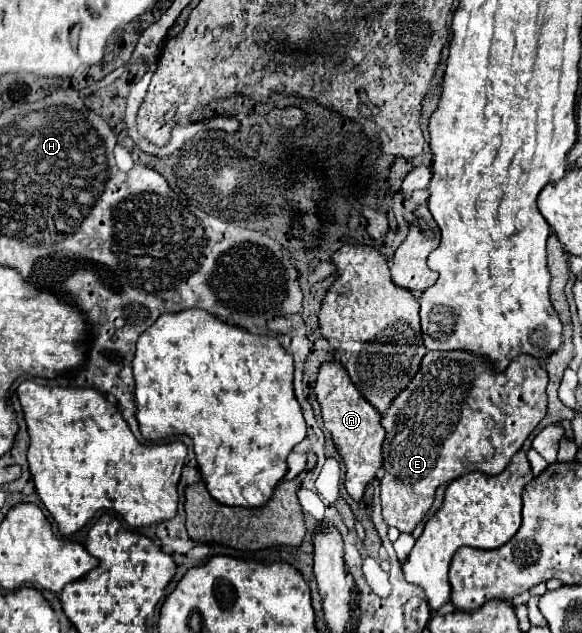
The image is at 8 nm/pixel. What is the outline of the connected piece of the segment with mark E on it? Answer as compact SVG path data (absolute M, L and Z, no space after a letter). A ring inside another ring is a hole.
M466 350L428 352L422 358L416 376L394 398L394 402L382 416L382 426L386 430L382 450L384 478L380 482L384 522L398 528L400 532L412 532L430 510L434 502L434 492L440 484L476 470L486 474L500 474L508 466L510 458L522 448L522 442L544 418L546 386L548 372L530 354L516 356L506 370L498 372L486 356L470 354Z

